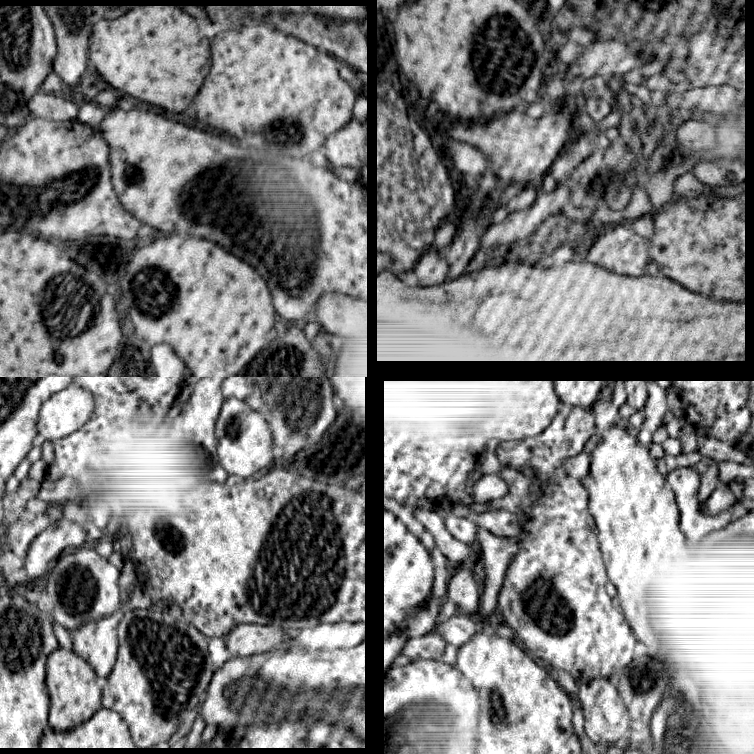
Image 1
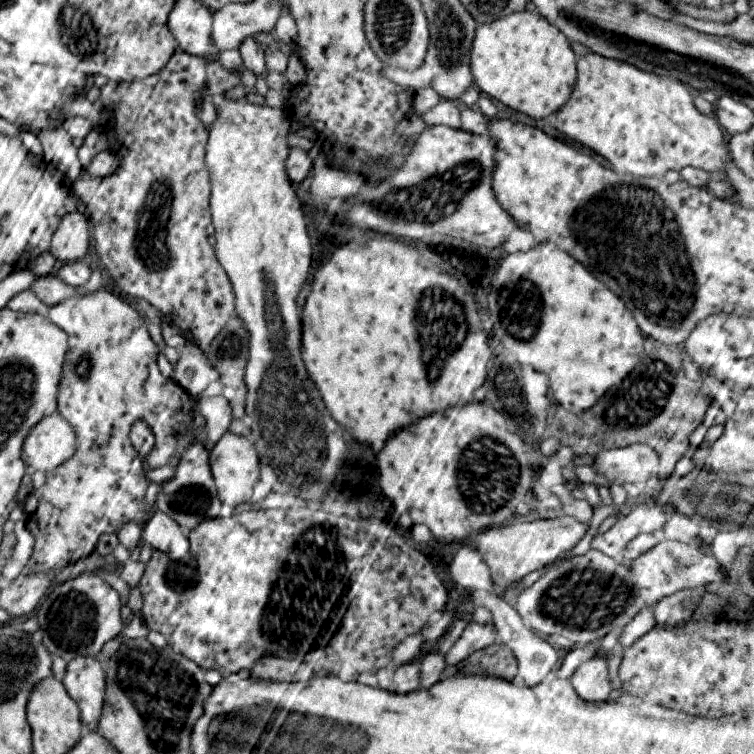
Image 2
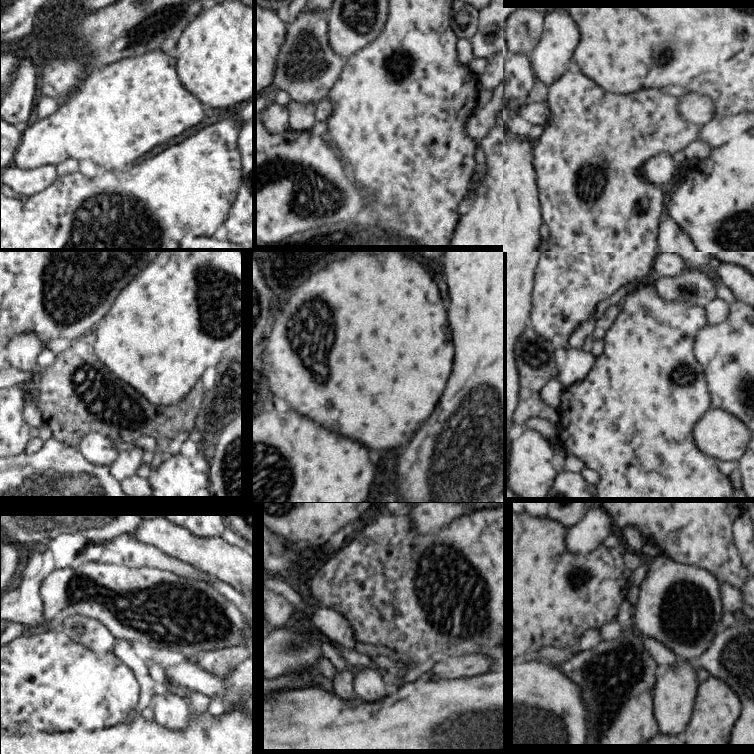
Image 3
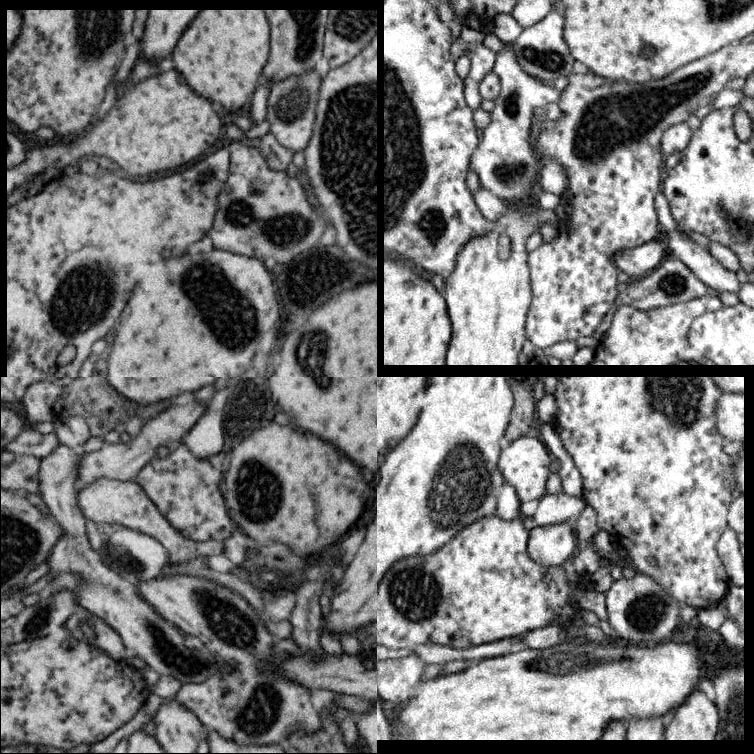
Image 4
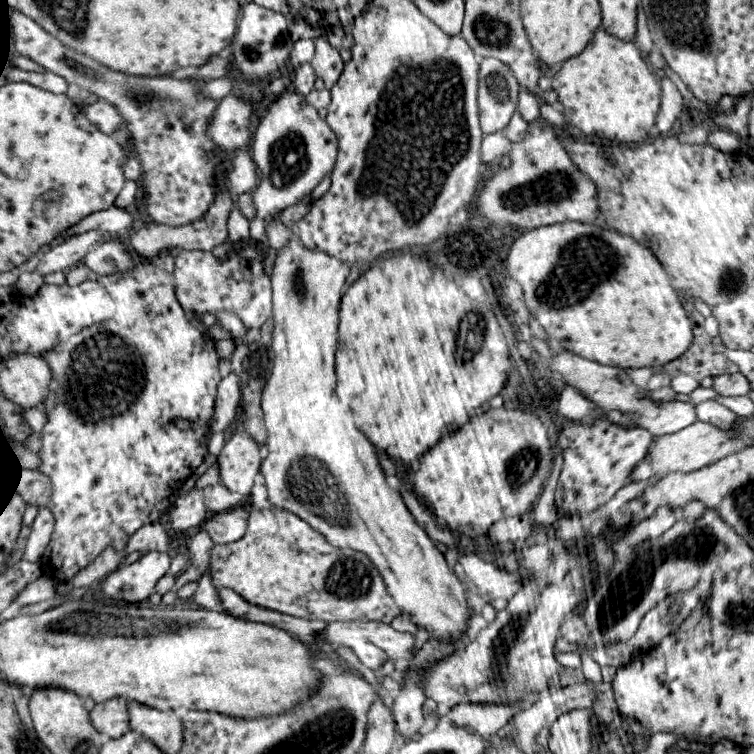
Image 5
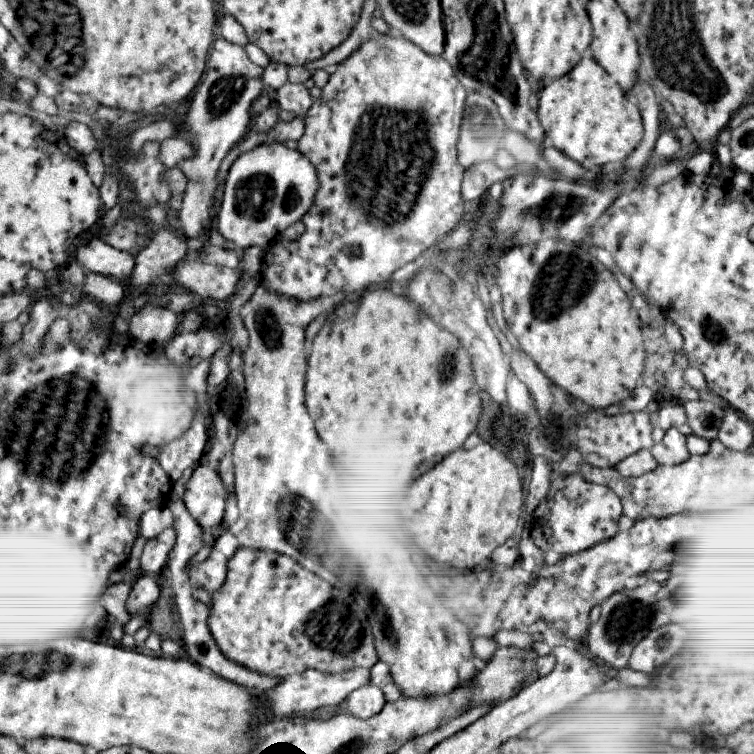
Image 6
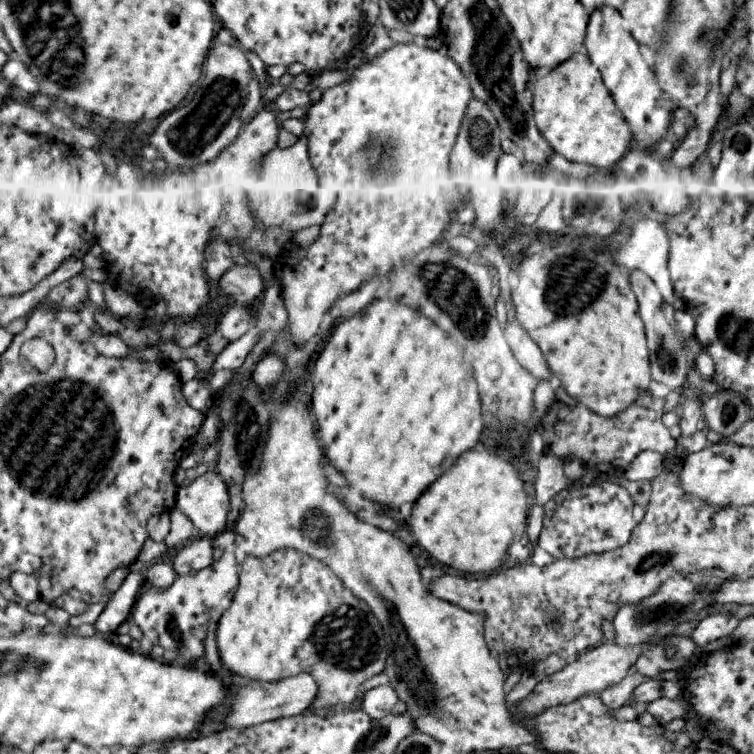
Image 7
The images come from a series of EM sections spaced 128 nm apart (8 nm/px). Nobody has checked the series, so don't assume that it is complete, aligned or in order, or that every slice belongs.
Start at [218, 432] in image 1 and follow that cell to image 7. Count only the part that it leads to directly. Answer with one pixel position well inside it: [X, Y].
[205, 502]

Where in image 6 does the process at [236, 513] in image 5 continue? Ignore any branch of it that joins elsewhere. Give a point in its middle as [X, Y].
[210, 575]

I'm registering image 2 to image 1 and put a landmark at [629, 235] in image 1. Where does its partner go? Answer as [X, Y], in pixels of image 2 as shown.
[610, 651]

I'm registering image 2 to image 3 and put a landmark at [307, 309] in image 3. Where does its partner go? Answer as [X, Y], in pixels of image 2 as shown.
[448, 310]

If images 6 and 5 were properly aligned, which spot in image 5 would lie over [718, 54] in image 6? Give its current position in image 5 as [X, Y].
[726, 24]

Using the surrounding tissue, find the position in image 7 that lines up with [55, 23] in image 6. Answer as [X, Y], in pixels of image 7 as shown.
[48, 23]

